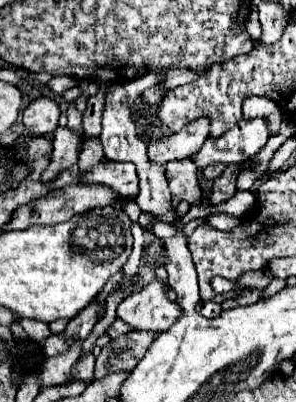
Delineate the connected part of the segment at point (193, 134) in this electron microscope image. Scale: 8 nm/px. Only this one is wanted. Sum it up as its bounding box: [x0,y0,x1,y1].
[147,117,209,165]

